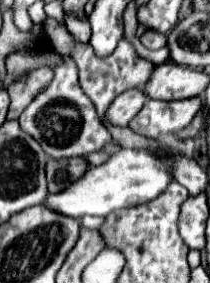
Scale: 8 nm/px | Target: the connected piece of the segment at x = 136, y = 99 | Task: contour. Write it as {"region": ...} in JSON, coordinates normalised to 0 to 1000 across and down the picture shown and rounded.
{"region":[[[667,311],[600,318],[514,375],[495,424],[543,438],[543,445],[590,452],[638,417],[638,403],[657,403],[657,389],[686,375],[686,360],[695,360],[695,339]]]}

